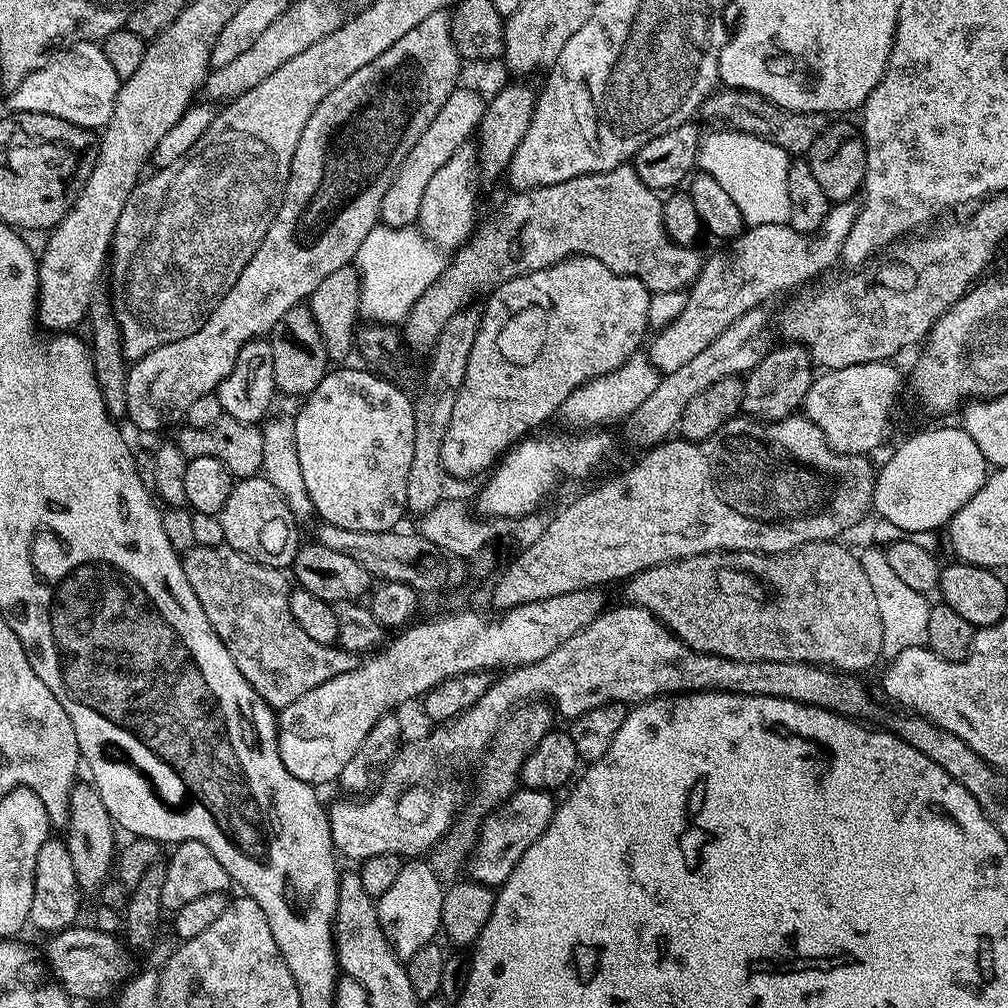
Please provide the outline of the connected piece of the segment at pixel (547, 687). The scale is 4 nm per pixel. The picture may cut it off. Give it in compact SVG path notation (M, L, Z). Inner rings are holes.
M624 602L621 603L621 605L621 608L610 609L611 607L609 607L607 610L601 611L600 615L594 618L594 622L590 622L582 630L578 630L578 634L566 638L566 642L562 642L562 646L558 646L558 650L554 650L554 654L546 654L546 658L542 658L533 664L521 664L513 667L511 670L505 671L503 675L501 675L504 676L501 680L499 680L499 678L493 679L492 685L486 690L486 694L482 694L482 698L478 698L478 702L474 702L474 706L470 706L466 711L455 716L452 720L433 727L436 729L434 729L429 736L424 736L421 740L414 741L413 744L405 743L400 751L397 752L391 764L388 765L388 770L384 773L384 781L382 781L380 787L367 798L344 798L348 800L340 800L337 804L332 805L329 803L326 811L328 813L328 821L330 822L332 847L336 849L337 853L339 853L341 857L349 856L350 859L356 860L355 862L363 862L366 858L374 858L374 854L394 854L401 858L420 858L431 852L432 847L447 834L458 813L461 811L462 801L465 799L465 796L464 784L460 781L460 772L466 771L472 763L475 765L477 761L483 757L484 753L488 751L493 738L496 736L497 730L500 729L500 725L504 723L509 713L519 708L520 705L535 701L537 698L543 698L545 701L551 702L554 705L555 711L559 713L559 715L561 712L562 715L568 716L567 718L581 716L603 704L635 706L646 700L654 700L662 696L683 694L686 692L737 692L738 694L754 694L755 696L773 696L774 698L793 700L799 704L815 704L818 708L829 708L831 712L839 712L841 714L868 712L872 708L871 702L868 701L868 692L864 689L863 682L860 681L863 679L861 679L859 675L841 674L833 669L818 664L803 664L802 662L794 662L793 660L790 662L762 662L761 660L758 662L750 662L749 660L731 660L725 656L695 652L693 648L686 646L679 640L670 629L664 627L664 623L652 612L645 608L641 608L639 604Z

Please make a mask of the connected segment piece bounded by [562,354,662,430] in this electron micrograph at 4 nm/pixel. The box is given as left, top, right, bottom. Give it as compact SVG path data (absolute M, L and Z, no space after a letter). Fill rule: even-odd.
M637 354L632 356L631 358L626 361L622 367L618 370L614 370L610 374L602 374L601 376L596 376L592 380L587 380L583 386L580 388L576 388L572 394L570 394L570 398L566 398L566 402L564 403L564 407L562 409L562 417L564 416L564 420L568 424L573 424L574 427L580 428L576 430L596 430L599 429L601 426L608 426L604 424L612 424L615 420L620 420L620 422L627 421L628 417L632 416L634 410L638 408L642 404L642 402L646 402L646 398L650 398L650 394L654 394L654 390L658 390L658 384L661 379L661 373L657 372L656 367L650 363L647 355L644 354Z

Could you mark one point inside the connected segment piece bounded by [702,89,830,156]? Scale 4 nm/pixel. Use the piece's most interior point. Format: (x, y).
(739, 110)

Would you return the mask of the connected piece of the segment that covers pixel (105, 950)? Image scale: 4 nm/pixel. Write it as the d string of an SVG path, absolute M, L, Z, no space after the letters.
M73 926L55 933L42 952L51 975L69 996L77 1001L100 1000L112 991L113 995L133 975L129 949L123 943L120 945L116 936L100 932L94 926L80 927Z

